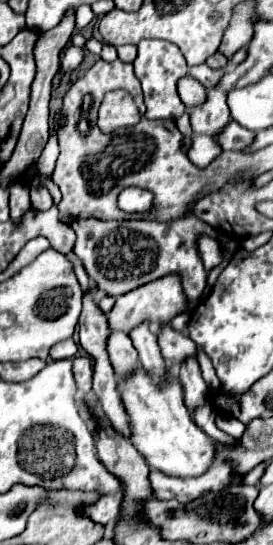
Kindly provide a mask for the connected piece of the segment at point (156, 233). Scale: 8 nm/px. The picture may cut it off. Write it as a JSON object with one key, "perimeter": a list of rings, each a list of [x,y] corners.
{"perimeter":[[[188,206],[188,214],[178,218],[176,222],[156,222],[156,220],[72,220],[70,224],[76,232],[74,254],[80,258],[82,266],[90,280],[94,280],[96,288],[106,296],[122,296],[132,292],[138,286],[164,278],[168,274],[178,274],[184,296],[188,300],[188,314],[202,302],[202,294],[206,288],[206,270],[202,266],[202,258],[198,256],[198,240],[202,234],[218,240],[216,230],[212,230],[206,222],[192,214],[192,206]]]}

